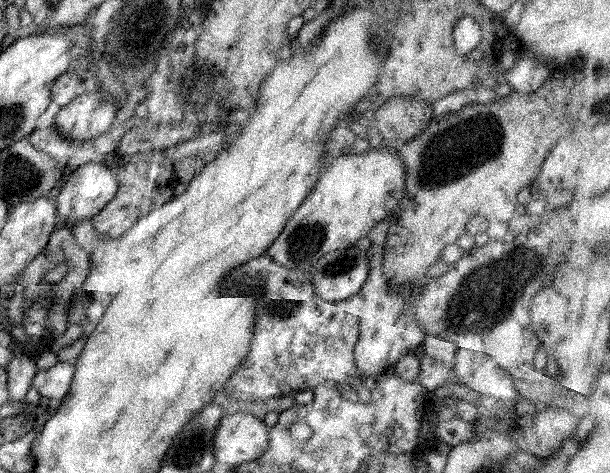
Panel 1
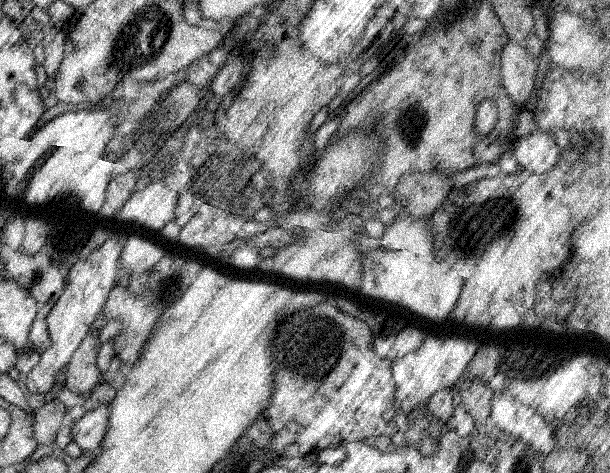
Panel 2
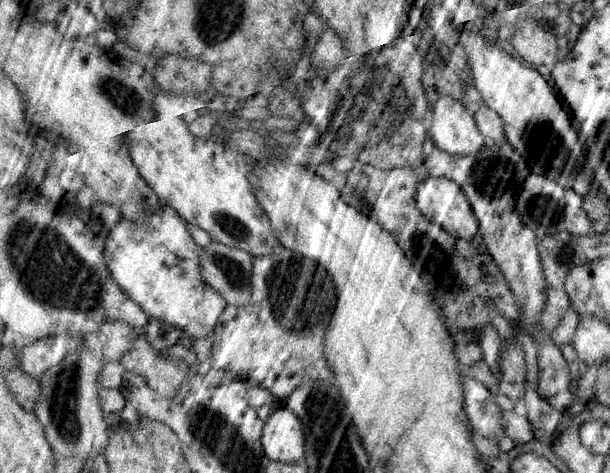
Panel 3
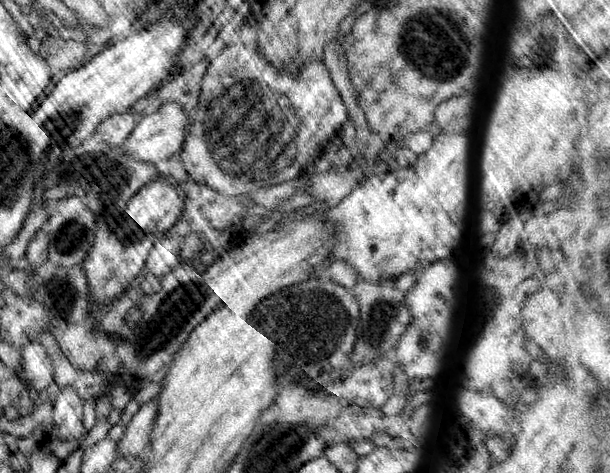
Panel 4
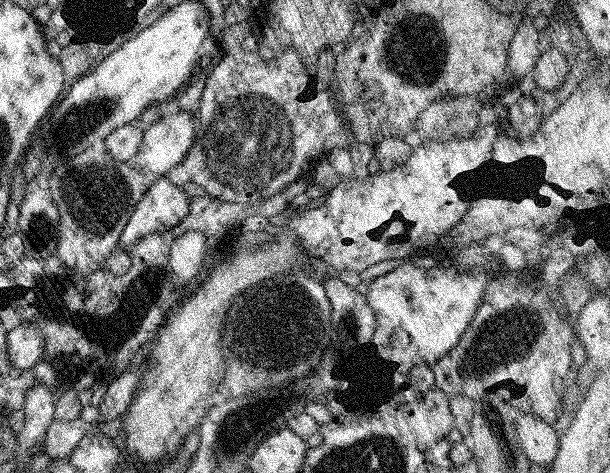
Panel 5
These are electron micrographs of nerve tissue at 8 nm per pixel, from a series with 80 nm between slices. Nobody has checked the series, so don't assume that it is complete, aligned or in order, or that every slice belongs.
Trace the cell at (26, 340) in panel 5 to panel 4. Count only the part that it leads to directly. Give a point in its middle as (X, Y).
(37, 370)

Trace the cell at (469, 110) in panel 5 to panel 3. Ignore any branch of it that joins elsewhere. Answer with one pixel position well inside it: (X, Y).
(175, 74)

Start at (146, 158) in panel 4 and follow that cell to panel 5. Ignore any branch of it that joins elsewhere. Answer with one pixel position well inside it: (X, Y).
(165, 146)

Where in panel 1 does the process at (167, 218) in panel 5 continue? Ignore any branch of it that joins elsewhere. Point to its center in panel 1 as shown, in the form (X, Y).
(91, 186)

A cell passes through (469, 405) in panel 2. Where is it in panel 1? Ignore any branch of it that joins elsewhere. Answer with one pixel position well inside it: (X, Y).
(472, 163)

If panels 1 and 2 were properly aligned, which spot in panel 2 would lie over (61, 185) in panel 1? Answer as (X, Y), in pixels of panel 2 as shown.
(119, 242)

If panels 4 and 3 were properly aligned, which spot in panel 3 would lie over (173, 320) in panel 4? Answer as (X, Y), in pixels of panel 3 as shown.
(442, 275)

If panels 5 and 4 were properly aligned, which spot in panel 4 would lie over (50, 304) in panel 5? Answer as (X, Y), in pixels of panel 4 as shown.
(71, 315)

